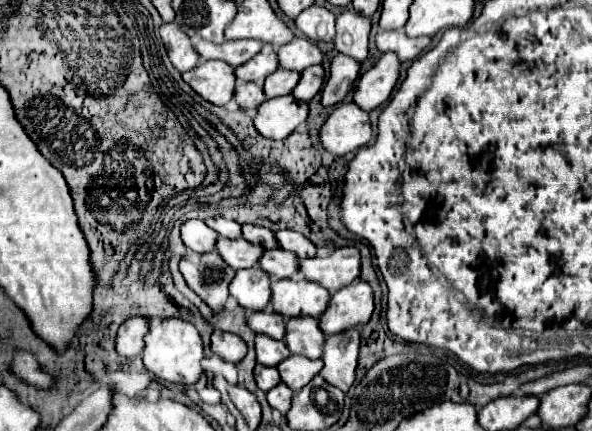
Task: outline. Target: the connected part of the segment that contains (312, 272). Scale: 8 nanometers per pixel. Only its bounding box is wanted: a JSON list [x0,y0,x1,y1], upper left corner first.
[299,247,361,291]

